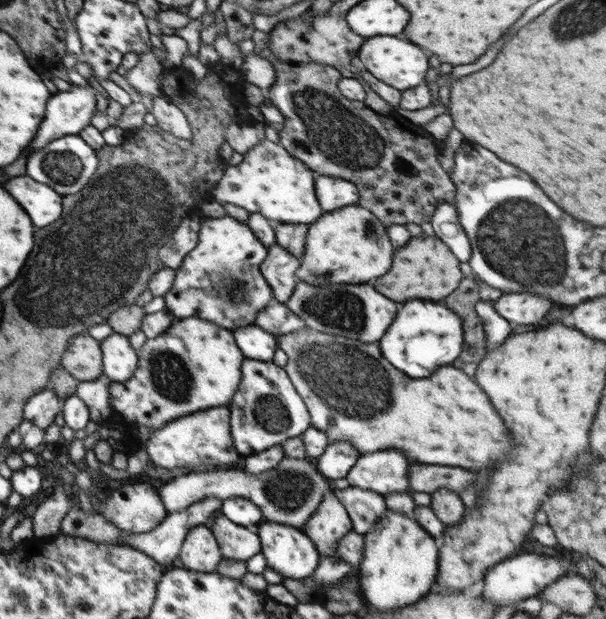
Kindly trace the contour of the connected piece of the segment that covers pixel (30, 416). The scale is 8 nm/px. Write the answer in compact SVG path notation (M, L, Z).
M50 387L45 388L26 402L23 418L45 430L53 424L55 416L61 412L62 403L63 400L59 399Z

